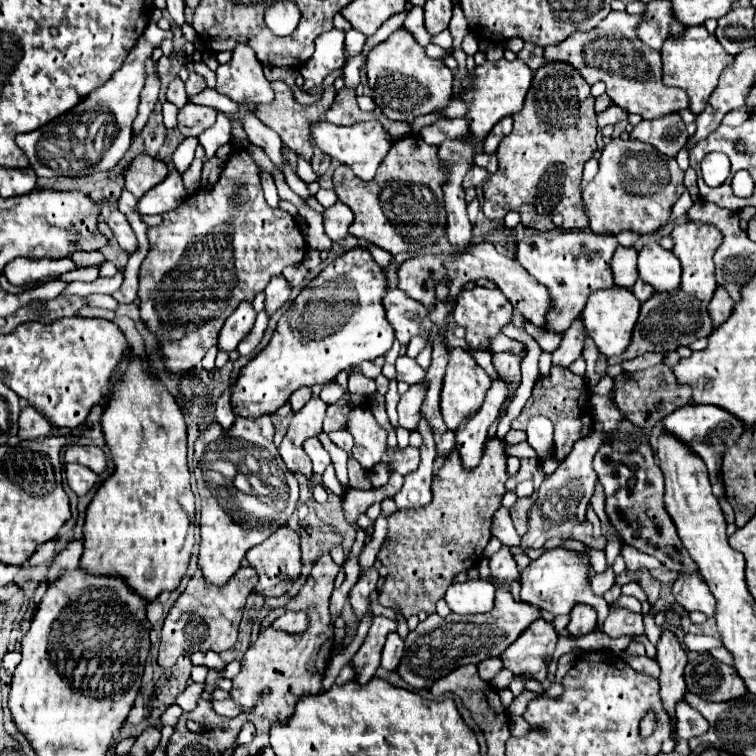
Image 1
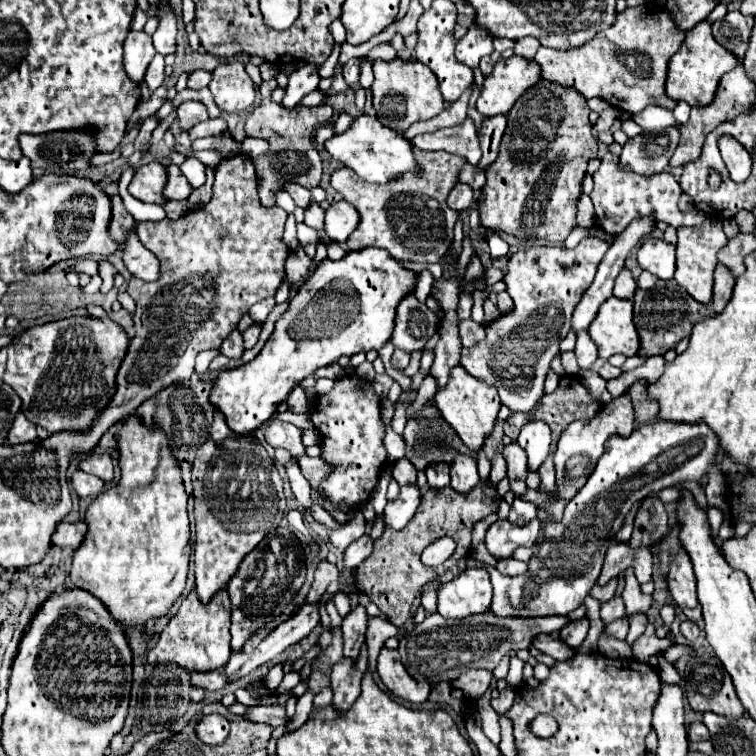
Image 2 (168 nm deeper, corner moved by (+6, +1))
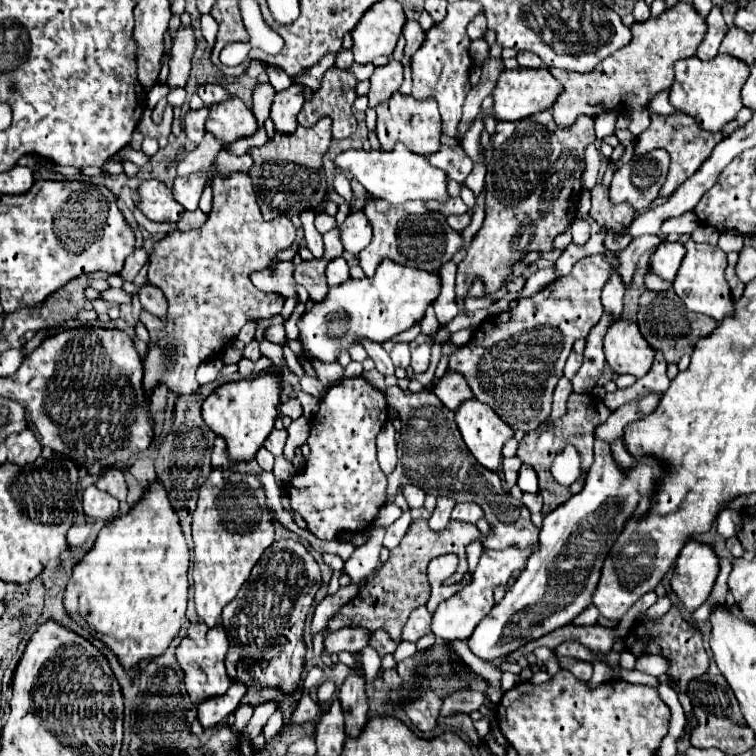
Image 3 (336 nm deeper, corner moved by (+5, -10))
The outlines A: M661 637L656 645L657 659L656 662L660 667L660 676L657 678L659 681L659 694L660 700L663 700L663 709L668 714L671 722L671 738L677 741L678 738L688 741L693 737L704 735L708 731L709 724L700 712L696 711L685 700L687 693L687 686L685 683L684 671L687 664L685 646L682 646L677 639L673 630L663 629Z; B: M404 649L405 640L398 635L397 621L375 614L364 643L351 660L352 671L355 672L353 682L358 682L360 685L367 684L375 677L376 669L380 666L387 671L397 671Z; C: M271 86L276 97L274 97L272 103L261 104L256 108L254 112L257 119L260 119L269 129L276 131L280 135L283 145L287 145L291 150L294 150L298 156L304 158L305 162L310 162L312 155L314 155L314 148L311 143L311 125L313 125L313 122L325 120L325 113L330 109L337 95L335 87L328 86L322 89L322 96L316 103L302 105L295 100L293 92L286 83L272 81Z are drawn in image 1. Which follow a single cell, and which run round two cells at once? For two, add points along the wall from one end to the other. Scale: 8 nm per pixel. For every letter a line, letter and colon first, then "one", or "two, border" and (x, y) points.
A: two, border (685, 700), (674, 709), (674, 730), (677, 738)
B: two, border (396, 632), (391, 632), (384, 641), (380, 653), (381, 665)
C: one

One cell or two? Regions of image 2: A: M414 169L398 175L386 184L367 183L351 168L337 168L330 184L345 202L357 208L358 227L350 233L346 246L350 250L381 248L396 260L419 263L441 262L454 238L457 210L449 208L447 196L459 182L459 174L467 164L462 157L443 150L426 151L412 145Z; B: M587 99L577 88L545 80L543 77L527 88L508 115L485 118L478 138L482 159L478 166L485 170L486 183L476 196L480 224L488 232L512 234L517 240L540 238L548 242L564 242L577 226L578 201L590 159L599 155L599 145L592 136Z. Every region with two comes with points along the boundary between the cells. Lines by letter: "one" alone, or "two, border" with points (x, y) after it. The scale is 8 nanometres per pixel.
A: one
B: two, border (507, 115), (506, 127), (499, 144), (498, 153), (485, 171)

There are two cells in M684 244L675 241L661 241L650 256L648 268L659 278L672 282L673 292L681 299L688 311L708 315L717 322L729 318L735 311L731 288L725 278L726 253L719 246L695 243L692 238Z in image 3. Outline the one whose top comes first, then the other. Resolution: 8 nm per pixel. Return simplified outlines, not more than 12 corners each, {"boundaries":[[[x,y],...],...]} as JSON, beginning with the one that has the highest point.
{"boundaries":[[[684,243],[673,292],[717,322],[735,311],[719,246]],[[663,240],[650,256],[648,268],[673,282],[685,245]]]}

